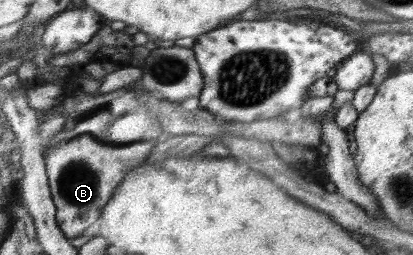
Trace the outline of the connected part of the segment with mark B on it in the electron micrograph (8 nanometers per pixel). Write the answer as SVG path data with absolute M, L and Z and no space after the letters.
M91 135L75 137L64 145L46 144L46 175L51 198L56 206L56 223L67 239L81 235L100 216L103 207L111 200L115 189L127 173L147 160L155 143L133 143L123 146L103 144Z

